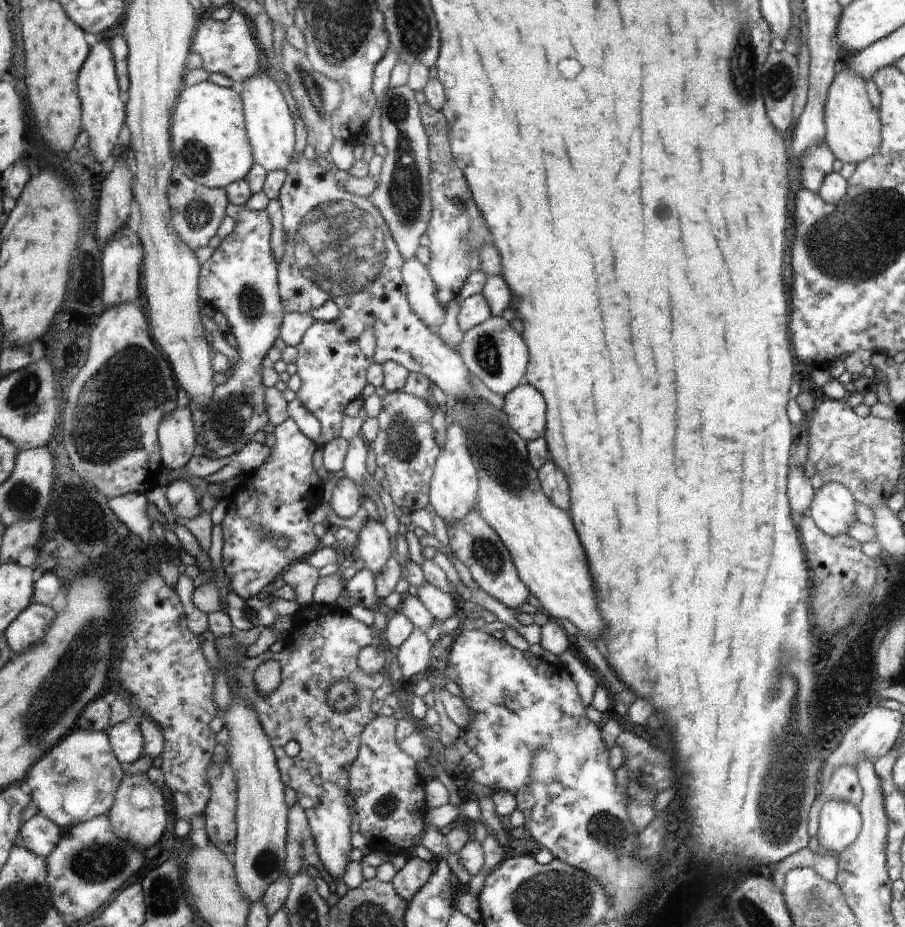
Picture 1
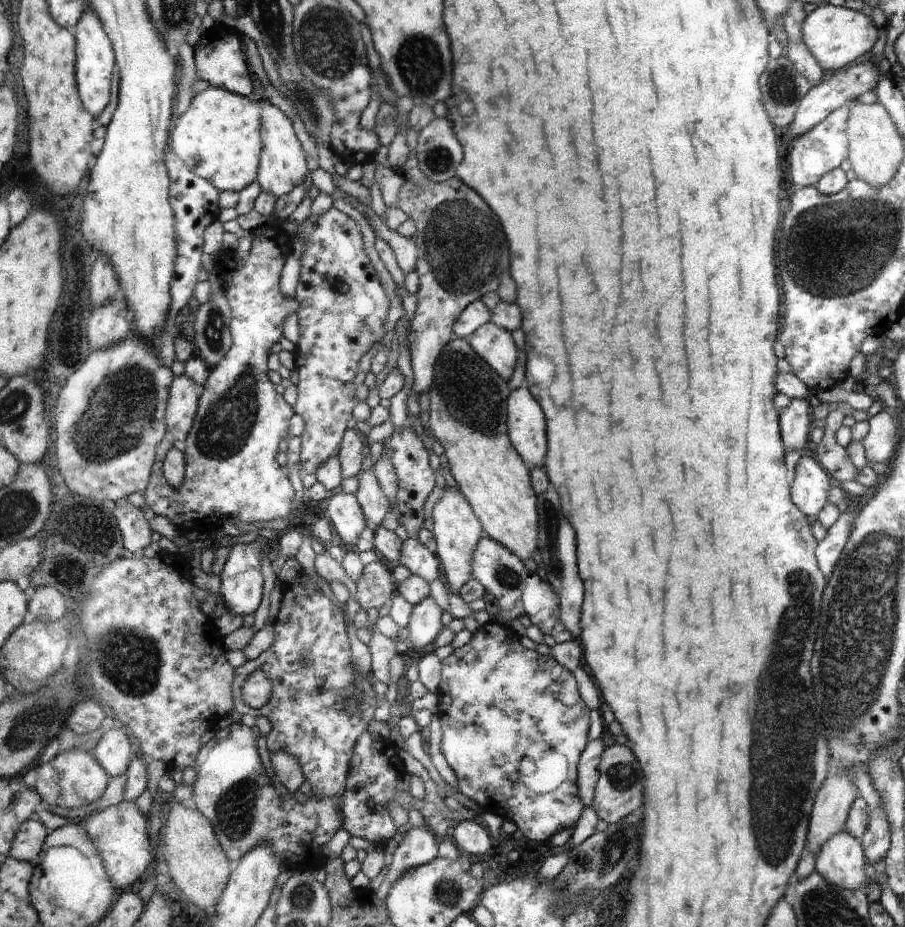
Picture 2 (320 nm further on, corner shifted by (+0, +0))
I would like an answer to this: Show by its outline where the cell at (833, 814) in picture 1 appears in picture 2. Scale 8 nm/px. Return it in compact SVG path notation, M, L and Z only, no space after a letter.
M846 830L838 832L821 852L818 852L816 871L834 886L857 890L866 889L868 880L864 864L865 848L860 840Z

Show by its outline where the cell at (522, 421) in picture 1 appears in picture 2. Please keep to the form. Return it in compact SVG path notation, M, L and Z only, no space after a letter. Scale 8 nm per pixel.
M523 385L510 392L509 438L530 464L542 468L546 458L546 422L542 408Z

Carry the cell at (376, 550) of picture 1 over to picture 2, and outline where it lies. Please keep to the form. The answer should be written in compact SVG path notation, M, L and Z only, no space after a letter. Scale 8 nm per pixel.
M372 469L361 471L357 479L359 486L355 496L366 520L366 535L370 536L374 530L378 530L392 506Z

